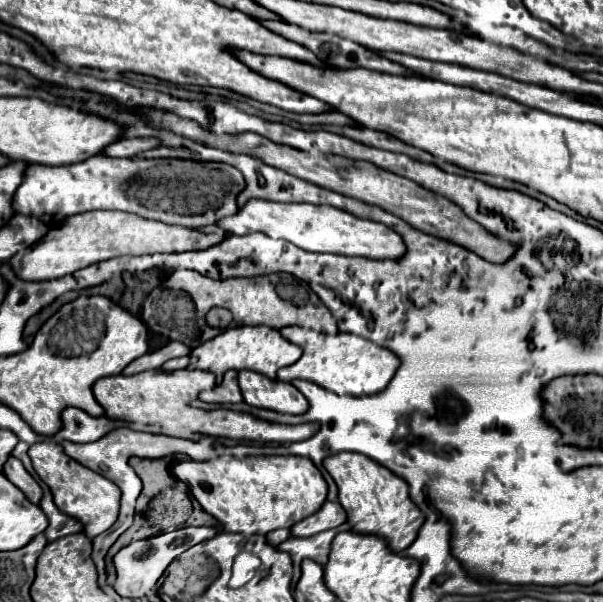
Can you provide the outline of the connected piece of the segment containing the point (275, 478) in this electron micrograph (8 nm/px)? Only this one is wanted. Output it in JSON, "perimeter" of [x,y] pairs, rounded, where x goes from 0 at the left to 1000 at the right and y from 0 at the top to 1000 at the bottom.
{"perimeter":[[[363,757],[343,767],[307,764],[290,774],[290,791],[313,807],[317,821],[337,841],[337,847],[370,870],[373,884],[396,884],[406,890],[446,887],[459,877],[483,877],[502,860],[522,854],[542,831],[539,794],[526,781],[526,774],[502,757]]]}

